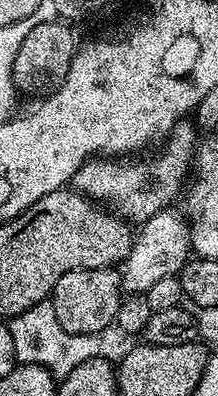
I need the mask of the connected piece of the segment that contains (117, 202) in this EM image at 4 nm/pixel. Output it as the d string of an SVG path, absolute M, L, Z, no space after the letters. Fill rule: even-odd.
M181 123L168 134L168 146L157 157L152 157L149 161L136 161L140 159L109 159L101 155L86 161L73 175L71 188L107 207L118 217L132 223L143 223L173 204L172 200L188 173L188 164L192 161L192 144L195 141L195 131L188 123Z

